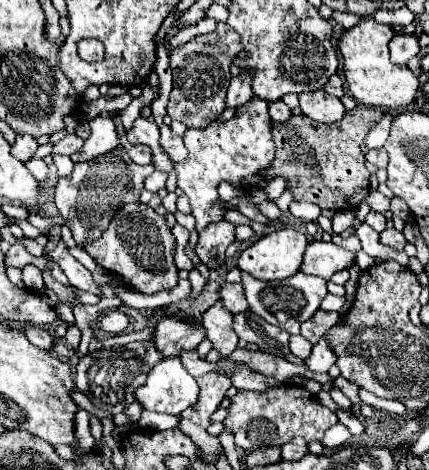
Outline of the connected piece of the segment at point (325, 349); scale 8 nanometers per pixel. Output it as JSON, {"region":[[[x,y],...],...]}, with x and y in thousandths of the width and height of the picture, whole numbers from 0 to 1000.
{"region":[[[753,713],[753,721],[730,734],[730,747],[720,764],[711,764],[711,777],[739,794],[762,794],[781,777],[781,755],[772,747],[772,730],[762,730],[762,713]]]}

